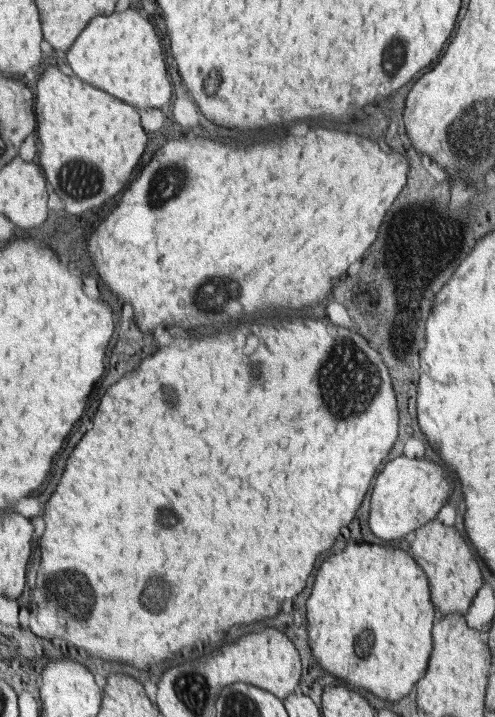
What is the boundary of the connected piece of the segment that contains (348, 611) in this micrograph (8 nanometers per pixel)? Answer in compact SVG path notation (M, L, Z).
M348 544L342 552L332 554L330 558L326 558L316 574L316 582L312 588L312 596L306 602L307 606L307 636L308 643L312 654L318 660L320 667L328 673L332 673L334 677L348 681L350 685L358 686L366 691L370 691L373 695L384 699L385 701L400 701L409 694L412 686L418 684L425 677L427 667L431 661L432 654L432 624L434 624L434 614L436 608L434 600L431 598L431 582L428 581L427 574L424 573L423 567L416 562L410 551L404 551L400 548L394 548L390 545L383 546L380 544Z

